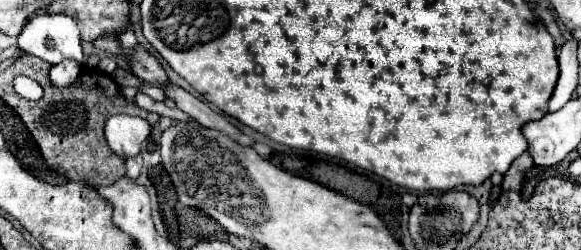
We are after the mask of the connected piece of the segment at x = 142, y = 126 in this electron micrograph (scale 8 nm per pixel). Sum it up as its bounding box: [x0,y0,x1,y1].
[105,116,151,160]

